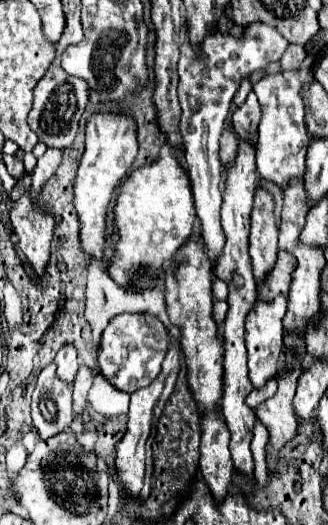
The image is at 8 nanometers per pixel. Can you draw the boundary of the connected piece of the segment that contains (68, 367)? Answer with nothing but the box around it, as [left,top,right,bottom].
[54,345,78,383]

